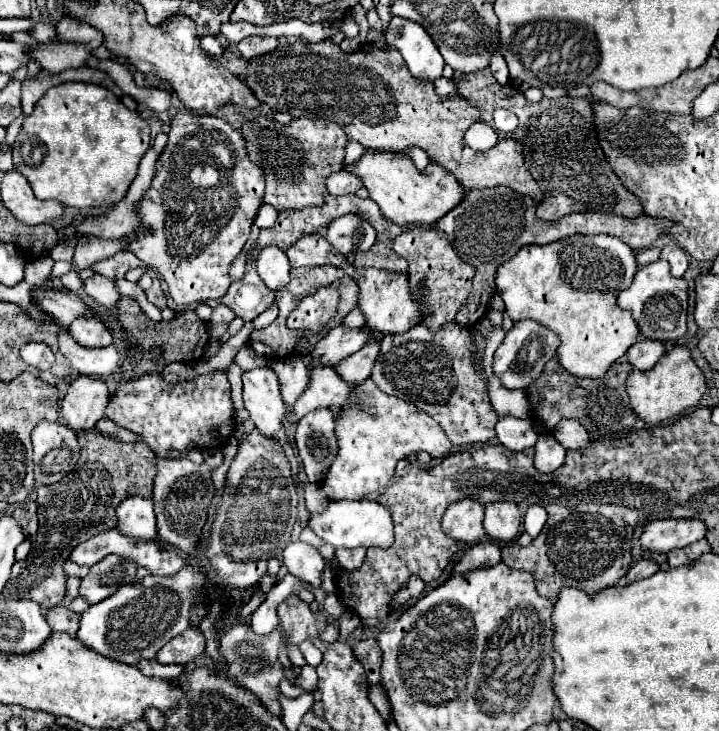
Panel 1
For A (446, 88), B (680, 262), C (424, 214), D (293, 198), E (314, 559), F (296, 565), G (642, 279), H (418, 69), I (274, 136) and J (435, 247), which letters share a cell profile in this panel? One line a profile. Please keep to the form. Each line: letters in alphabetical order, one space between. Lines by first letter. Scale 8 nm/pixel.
A
B
C
D I
E F
G
H
J

